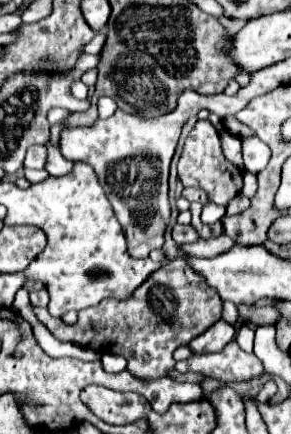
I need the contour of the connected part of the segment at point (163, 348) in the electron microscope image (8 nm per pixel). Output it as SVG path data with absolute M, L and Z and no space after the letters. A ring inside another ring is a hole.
M181 257L157 271L157 275L151 275L129 299L103 299L99 305L79 311L79 321L75 325L65 325L61 319L51 317L47 309L31 309L57 339L93 347L101 353L119 353L127 359L129 371L141 379L163 377L167 369L175 367L173 351L179 345L187 345L193 337L221 319L221 299L217 291L205 287L201 275L193 273L189 263Z

